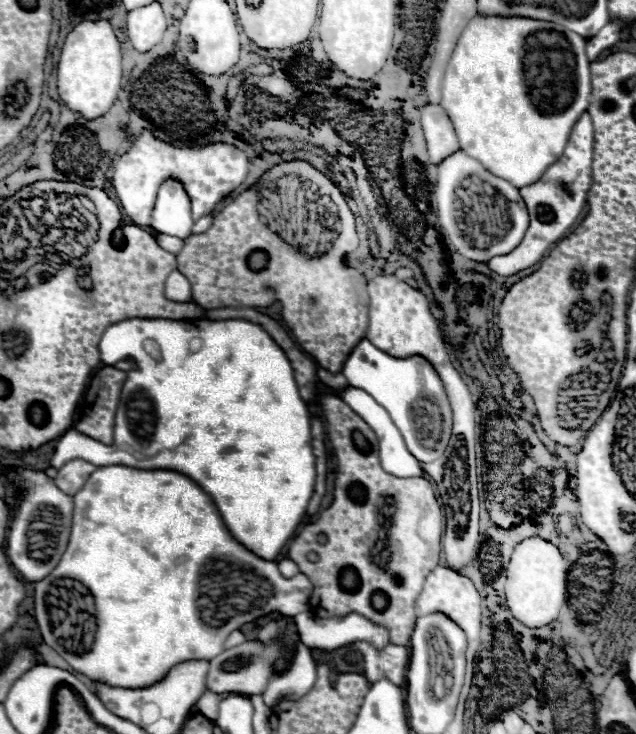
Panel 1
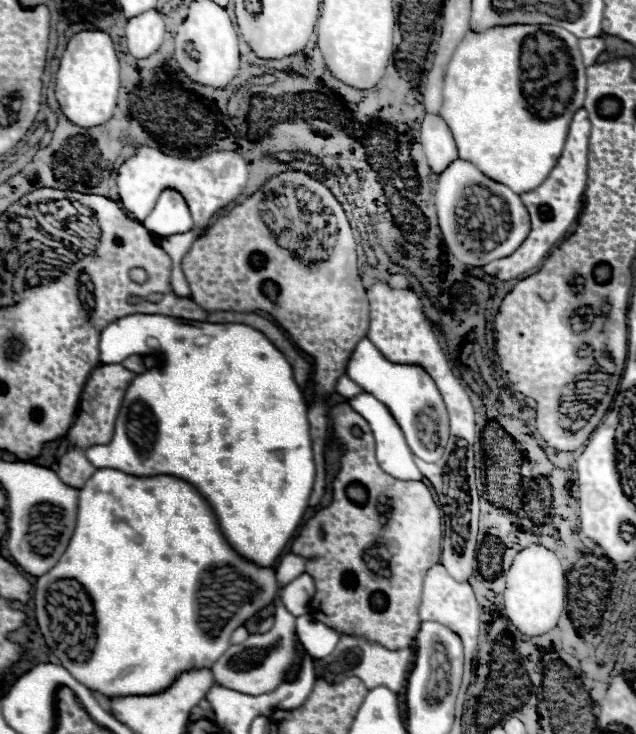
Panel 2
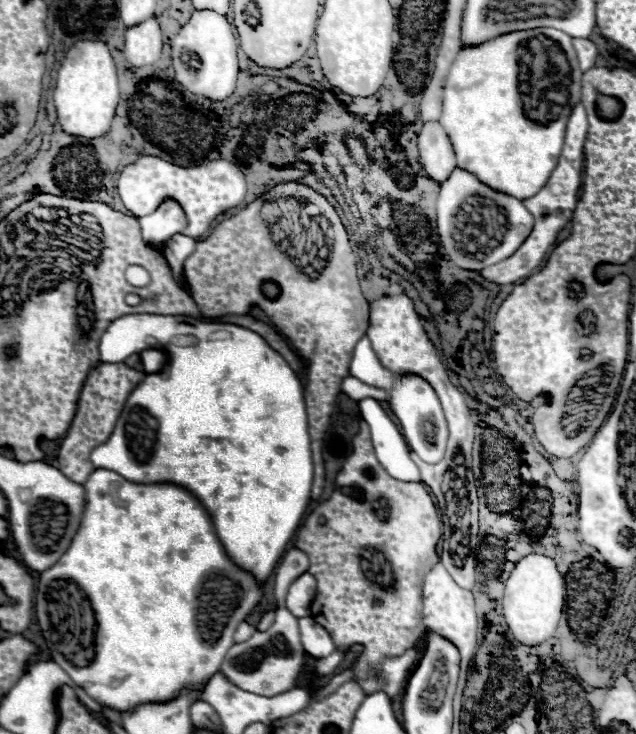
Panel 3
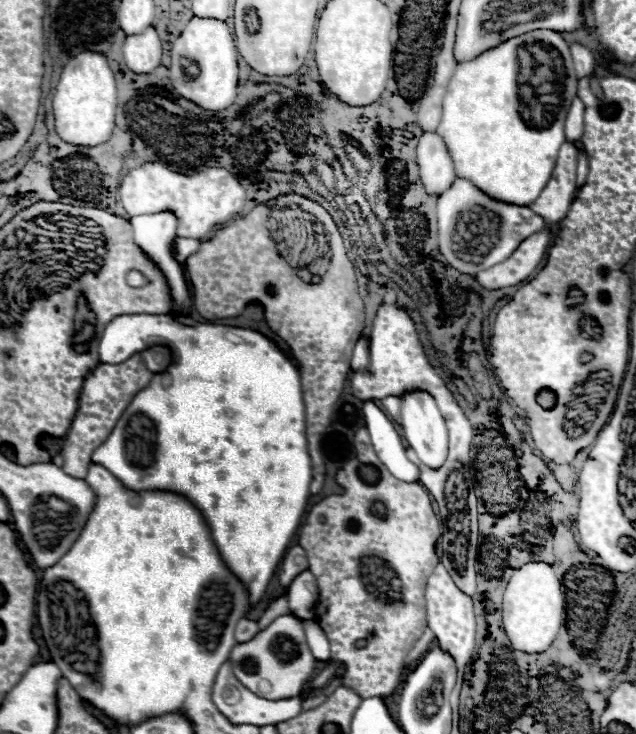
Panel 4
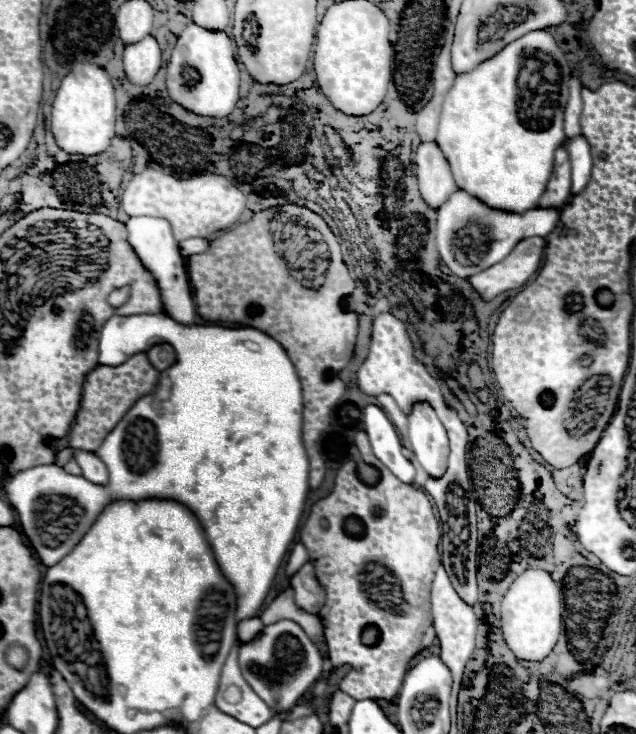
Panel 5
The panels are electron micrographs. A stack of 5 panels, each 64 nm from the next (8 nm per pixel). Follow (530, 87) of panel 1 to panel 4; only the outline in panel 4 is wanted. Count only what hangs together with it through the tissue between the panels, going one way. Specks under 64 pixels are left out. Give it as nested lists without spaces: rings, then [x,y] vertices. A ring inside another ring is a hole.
[[[532,30],[514,36],[468,62],[456,64],[444,94],[444,112],[438,134],[448,146],[458,176],[468,178],[492,198],[528,206],[540,196],[544,184],[550,180],[558,150],[564,144],[564,120],[576,96],[578,80],[566,40],[554,30]]]

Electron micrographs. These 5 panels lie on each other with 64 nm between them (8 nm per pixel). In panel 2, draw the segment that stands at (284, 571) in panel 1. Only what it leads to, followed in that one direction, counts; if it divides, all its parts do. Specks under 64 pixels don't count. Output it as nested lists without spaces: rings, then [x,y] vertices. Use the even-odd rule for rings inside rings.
[[[292,554],[282,556],[278,566],[276,566],[276,576],[282,584],[298,578],[302,572],[304,572],[304,560],[298,556],[292,556]]]

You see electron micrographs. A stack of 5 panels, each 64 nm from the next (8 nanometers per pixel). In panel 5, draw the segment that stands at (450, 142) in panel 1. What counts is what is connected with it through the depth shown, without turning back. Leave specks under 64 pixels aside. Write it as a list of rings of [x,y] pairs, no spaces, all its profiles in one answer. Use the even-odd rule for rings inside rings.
[[[420,142],[416,150],[416,166],[422,198],[430,206],[438,208],[456,190],[450,164],[444,158],[440,146],[436,142]]]

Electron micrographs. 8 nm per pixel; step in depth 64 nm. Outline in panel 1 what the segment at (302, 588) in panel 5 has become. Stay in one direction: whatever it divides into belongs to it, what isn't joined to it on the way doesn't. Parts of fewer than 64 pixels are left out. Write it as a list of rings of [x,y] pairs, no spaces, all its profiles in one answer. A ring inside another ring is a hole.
[[[112,464],[98,466],[74,496],[70,542],[60,564],[36,588],[36,620],[44,642],[74,670],[90,680],[104,680],[112,686],[142,688],[158,682],[178,662],[192,658],[212,660],[224,652],[224,640],[230,632],[260,616],[270,612],[296,616],[308,610],[310,596],[312,582],[304,574],[284,578],[274,560],[262,560],[236,542],[212,498],[190,478],[172,470],[138,470]],[[56,578],[80,580],[94,596],[98,626],[90,652],[66,652],[54,636],[50,614],[48,610],[44,612],[44,598]]]

